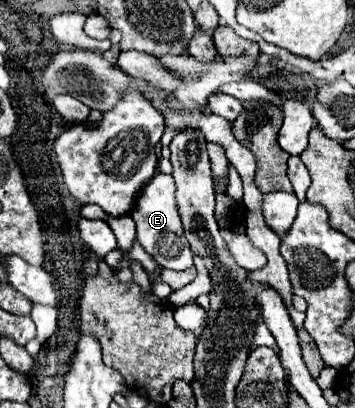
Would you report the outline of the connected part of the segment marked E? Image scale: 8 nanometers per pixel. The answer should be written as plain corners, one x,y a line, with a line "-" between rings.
158,174
156,178
152,178
148,188
144,188
144,192
140,194
132,218
136,222
136,240
156,260
160,268
186,270
192,266
192,250
188,248
188,240
184,240
184,226
176,208
176,184
172,176

